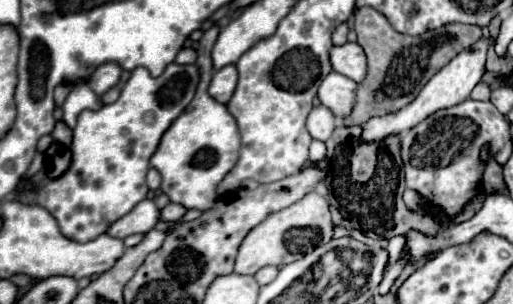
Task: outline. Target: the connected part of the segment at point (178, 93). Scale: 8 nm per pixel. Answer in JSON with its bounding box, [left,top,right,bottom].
[37,62,199,242]

